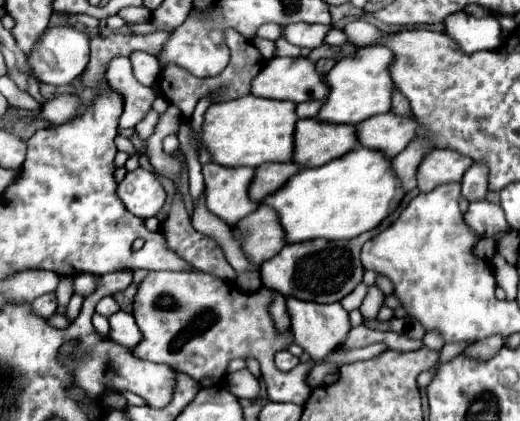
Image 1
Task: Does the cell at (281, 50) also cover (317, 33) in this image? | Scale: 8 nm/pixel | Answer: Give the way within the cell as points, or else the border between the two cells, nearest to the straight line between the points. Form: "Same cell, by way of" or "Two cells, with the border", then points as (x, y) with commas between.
Two cells, with the border (283, 37), (286, 40), (288, 40), (288, 42), (291, 42), (292, 44), (299, 46), (301, 49)

